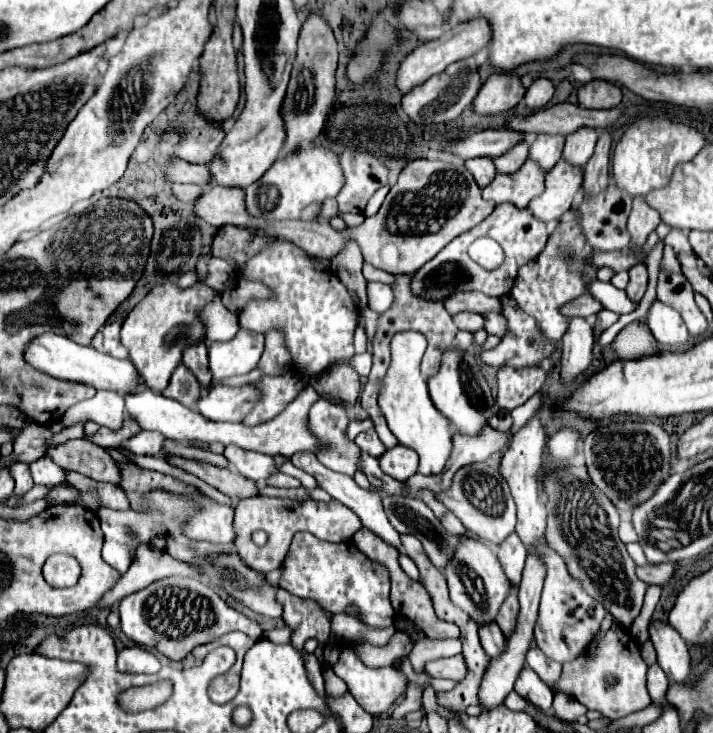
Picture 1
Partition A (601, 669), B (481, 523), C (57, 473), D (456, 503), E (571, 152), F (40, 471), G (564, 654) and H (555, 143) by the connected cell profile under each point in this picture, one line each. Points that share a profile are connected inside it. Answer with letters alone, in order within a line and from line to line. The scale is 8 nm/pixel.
A
B D
C F
E
G
H

